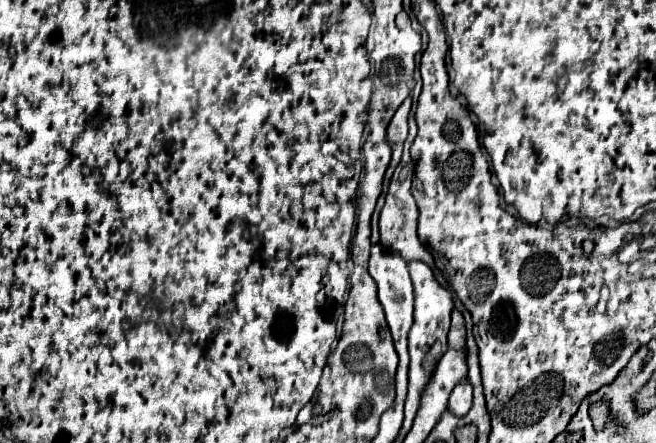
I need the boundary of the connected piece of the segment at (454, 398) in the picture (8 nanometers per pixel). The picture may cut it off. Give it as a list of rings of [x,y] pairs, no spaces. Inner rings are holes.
[[[464,379],[450,393],[448,407],[470,407],[470,405],[472,405],[472,385],[468,379]]]

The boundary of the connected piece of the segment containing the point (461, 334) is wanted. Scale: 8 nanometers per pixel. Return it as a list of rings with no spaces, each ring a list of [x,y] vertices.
[[[452,311],[452,327],[448,333],[448,345],[452,349],[466,349],[466,327],[460,311]]]

